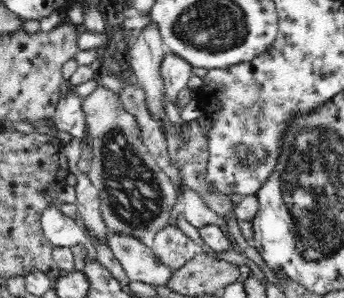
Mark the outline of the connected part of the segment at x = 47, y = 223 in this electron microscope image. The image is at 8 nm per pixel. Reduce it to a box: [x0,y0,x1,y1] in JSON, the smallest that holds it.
[40,185,88,247]

